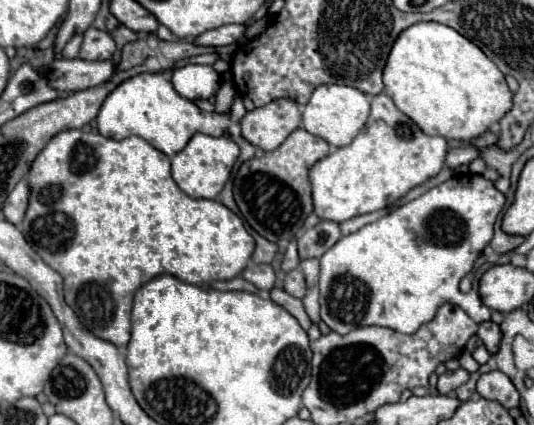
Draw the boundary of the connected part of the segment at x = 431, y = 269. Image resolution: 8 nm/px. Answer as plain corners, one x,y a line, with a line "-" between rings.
464,174
464,176
456,176
456,178
450,178
446,182
442,182
440,186
434,186
432,190
428,190
426,194
422,194
420,198
396,208
394,212
390,212
388,216
372,222
372,224
366,224
362,226
358,232
354,234
348,234
348,236
342,236
342,240
338,240
338,244
334,244
334,248
330,248
330,252
326,252
322,258
320,258
320,318
322,322
326,322
326,326
338,334
346,334
346,332
352,332
354,328
360,328
360,326
386,326
386,328
392,328
396,332
402,332
402,334
414,334
422,324
430,322
438,310
438,306
442,306
444,302
452,302
452,304
458,304
474,322
486,322
490,320
490,308
482,304
480,296
478,294
464,294
458,290
458,282
470,274
474,270
474,262
480,258
482,250
488,246
488,242
492,240
494,236
494,222
498,218
498,214
502,212
506,204
506,196
494,188
494,184
490,180
486,180
484,176
476,176
476,174

